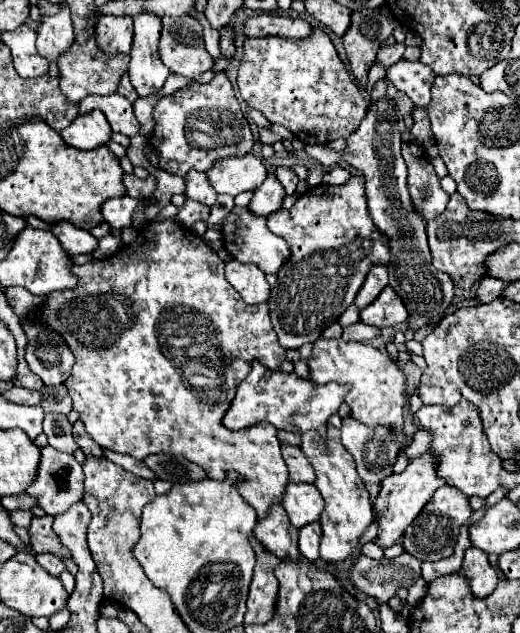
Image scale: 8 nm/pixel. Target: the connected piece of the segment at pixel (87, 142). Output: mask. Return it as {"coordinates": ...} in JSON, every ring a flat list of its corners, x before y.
{"coordinates":[[92,110,88,114,78,114,76,120,60,132,62,140,78,150,92,150,96,146,104,146,110,140,110,126,104,114,98,110]]}

